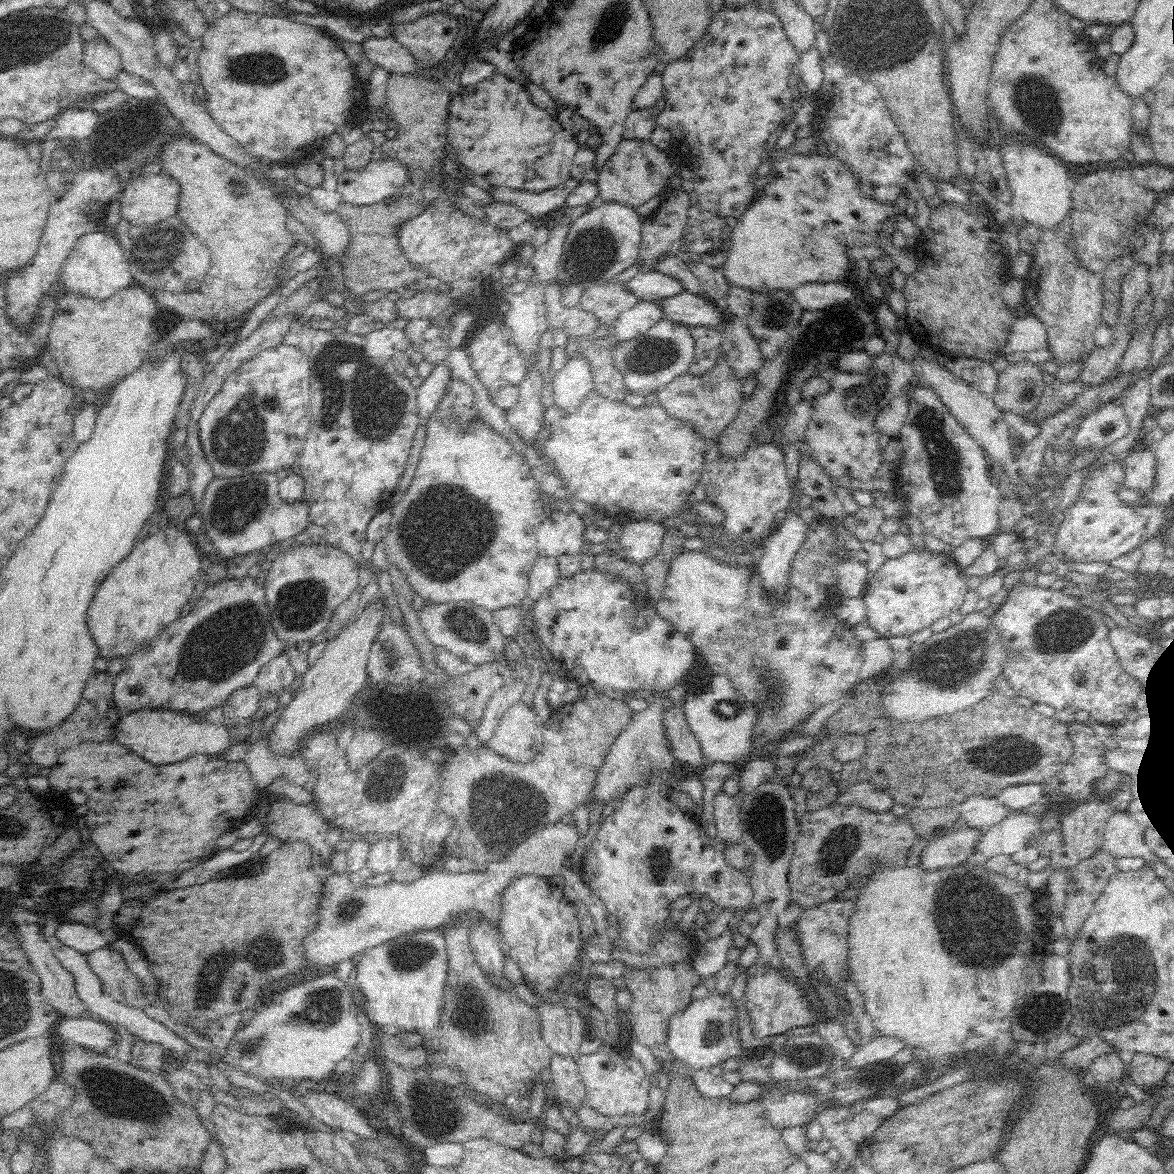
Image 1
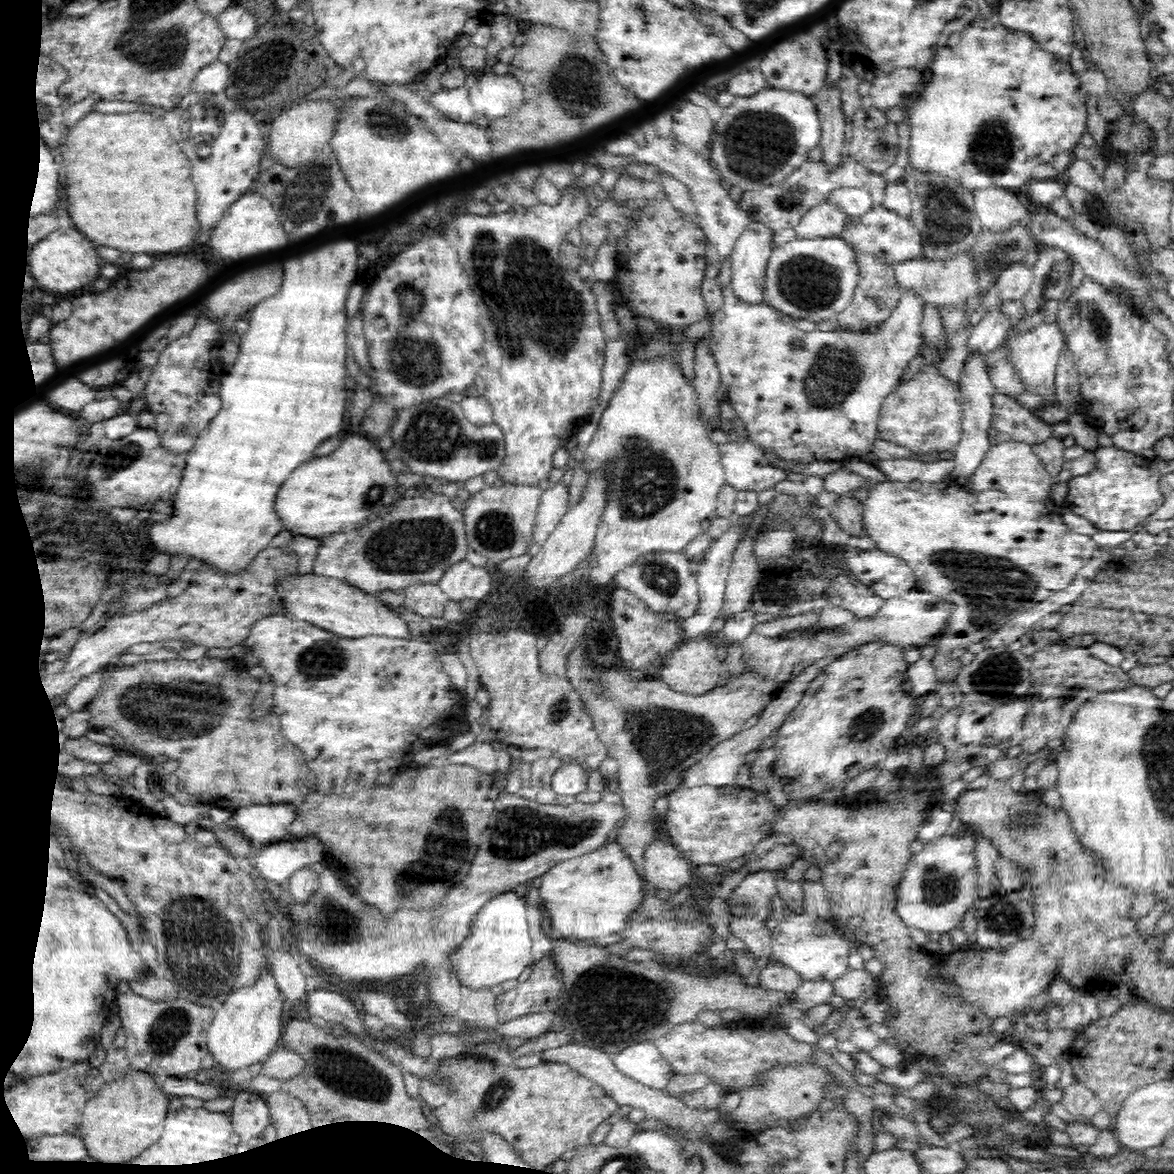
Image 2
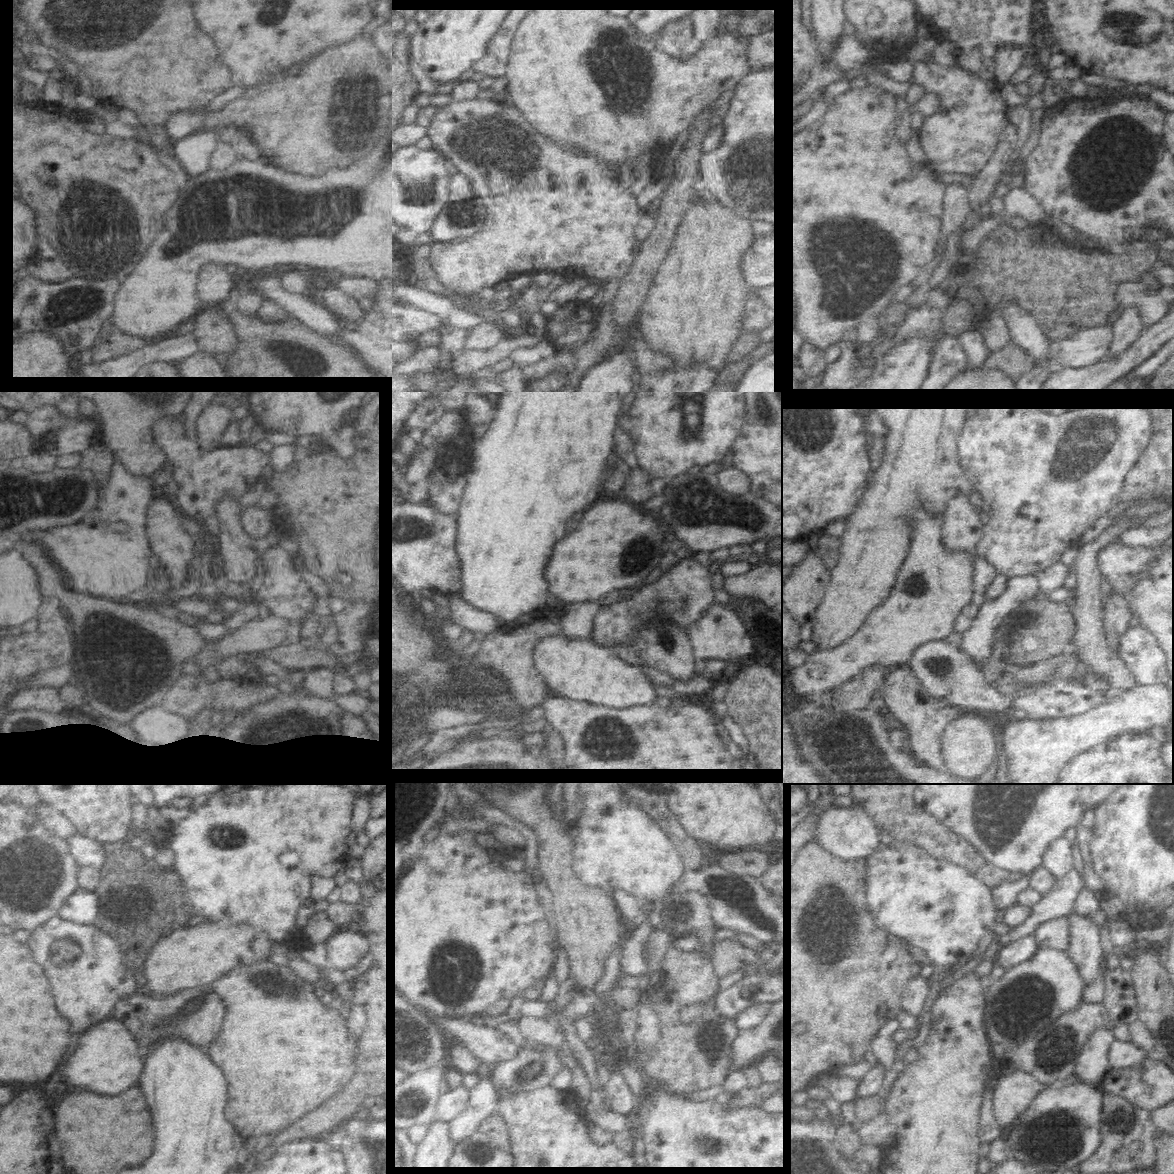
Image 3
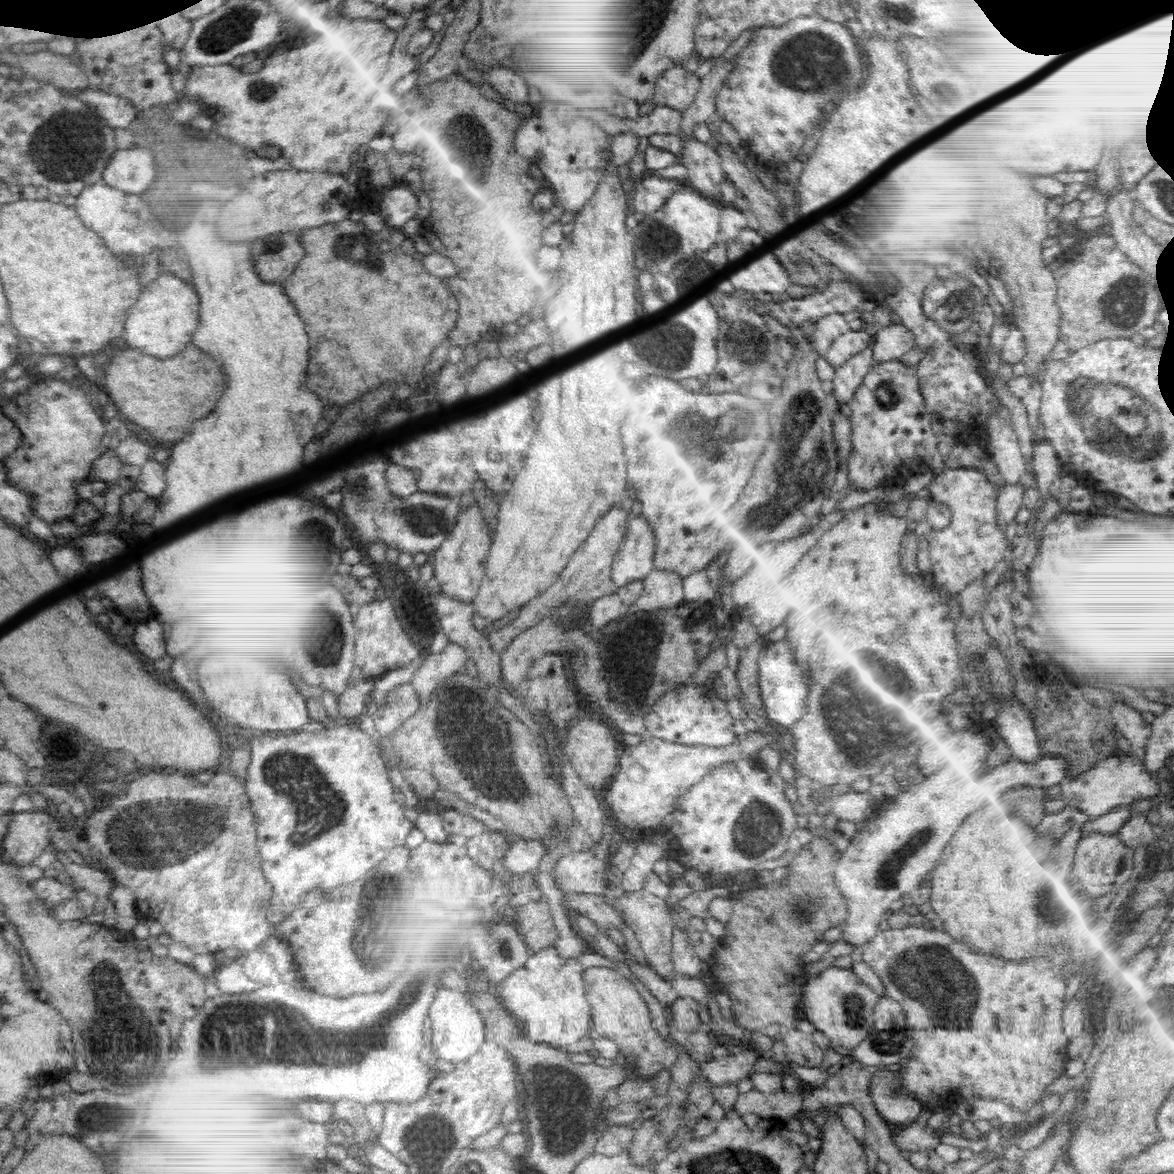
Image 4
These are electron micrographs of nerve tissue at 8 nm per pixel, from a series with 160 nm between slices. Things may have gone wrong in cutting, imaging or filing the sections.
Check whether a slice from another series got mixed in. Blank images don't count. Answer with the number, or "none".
none

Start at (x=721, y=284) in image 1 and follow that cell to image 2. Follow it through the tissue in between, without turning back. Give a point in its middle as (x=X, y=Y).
(x=780, y=207)

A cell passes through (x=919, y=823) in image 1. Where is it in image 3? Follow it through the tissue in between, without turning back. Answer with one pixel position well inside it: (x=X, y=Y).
(x=1014, y=360)

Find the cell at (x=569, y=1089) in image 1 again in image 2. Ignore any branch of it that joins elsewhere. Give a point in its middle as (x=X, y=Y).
(x=749, y=928)

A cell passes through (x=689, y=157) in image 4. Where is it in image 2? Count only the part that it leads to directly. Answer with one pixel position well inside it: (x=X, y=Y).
(x=828, y=102)

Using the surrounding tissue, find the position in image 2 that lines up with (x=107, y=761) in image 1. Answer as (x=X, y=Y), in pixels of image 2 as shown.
(x=288, y=636)

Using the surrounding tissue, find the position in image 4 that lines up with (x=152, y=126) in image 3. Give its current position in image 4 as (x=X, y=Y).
(x=188, y=945)

